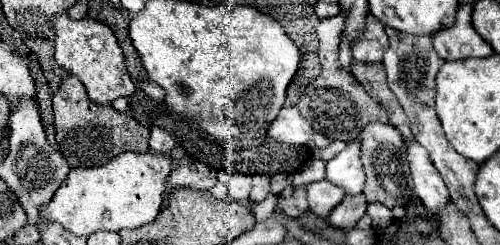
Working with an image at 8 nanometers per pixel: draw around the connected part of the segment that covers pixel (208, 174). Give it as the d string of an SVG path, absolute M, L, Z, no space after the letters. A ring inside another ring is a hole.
M187 162L187 164L179 164L171 172L167 192L175 186L187 186L187 188L195 188L195 190L209 190L215 184L217 184L217 172L213 168L209 168L207 164L201 164L201 162Z

